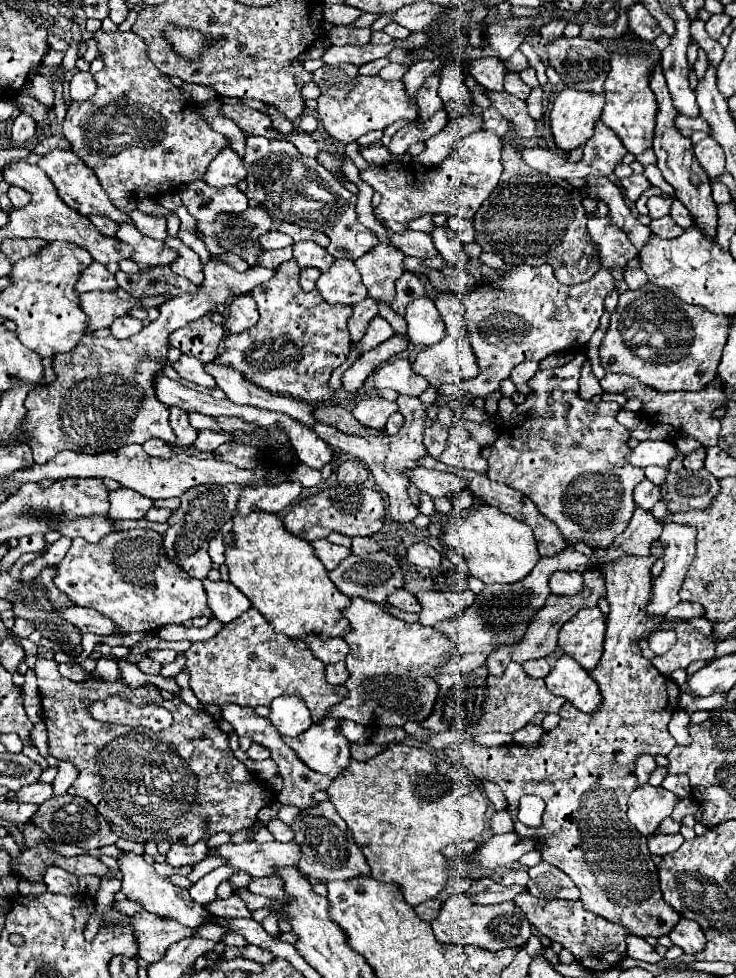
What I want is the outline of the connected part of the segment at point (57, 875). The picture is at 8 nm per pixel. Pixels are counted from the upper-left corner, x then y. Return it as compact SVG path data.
M48 867L44 881L46 881L50 893L66 893L66 895L78 893L78 877L72 877L72 873L68 875L64 869Z

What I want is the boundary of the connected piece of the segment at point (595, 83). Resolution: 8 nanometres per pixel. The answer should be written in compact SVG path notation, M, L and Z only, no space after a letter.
M560 37L554 43L546 43L544 49L546 49L546 55L550 59L550 65L562 77L566 87L572 87L578 91L592 91L592 93L604 91L604 81L606 81L606 75L610 71L610 53L606 49L602 49L600 43L588 41L582 37L576 37L576 39Z

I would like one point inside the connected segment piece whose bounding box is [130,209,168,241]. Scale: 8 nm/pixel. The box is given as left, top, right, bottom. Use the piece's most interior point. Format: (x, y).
(149, 225)

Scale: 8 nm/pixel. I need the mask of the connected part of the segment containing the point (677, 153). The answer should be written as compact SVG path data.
M660 65L650 75L650 89L654 91L656 101L658 101L654 147L652 147L654 153L656 153L656 157L658 157L658 163L656 165L662 171L664 179L676 189L676 199L680 199L690 209L696 225L708 237L714 237L714 233L716 233L716 203L714 203L712 193L710 193L710 177L702 169L702 165L698 165L698 159L694 157L694 151L692 151L692 141L688 137L684 137L676 129L676 125L674 125L674 119L676 119L678 111L672 105L672 97L670 97L668 89L666 89L666 79L664 79L664 73L662 73L662 67Z

